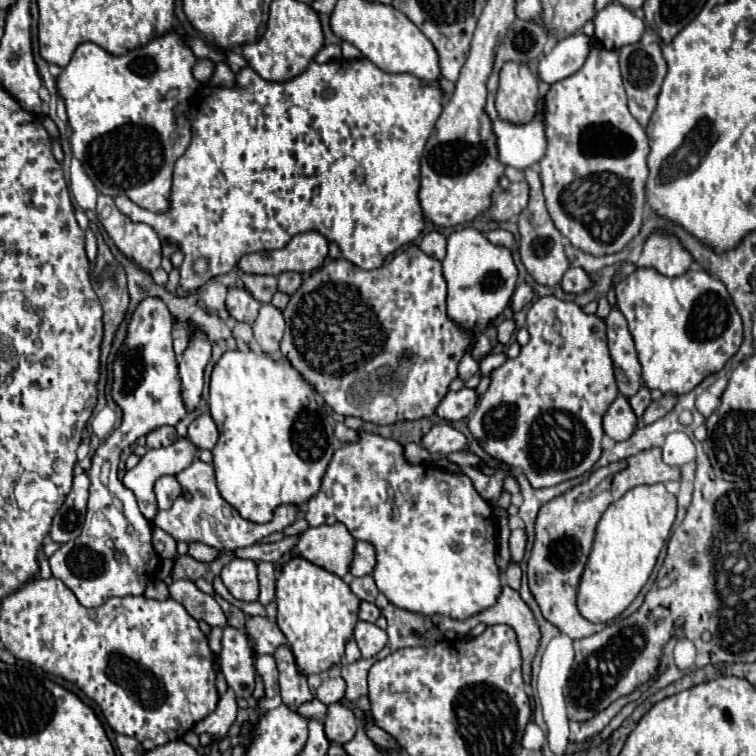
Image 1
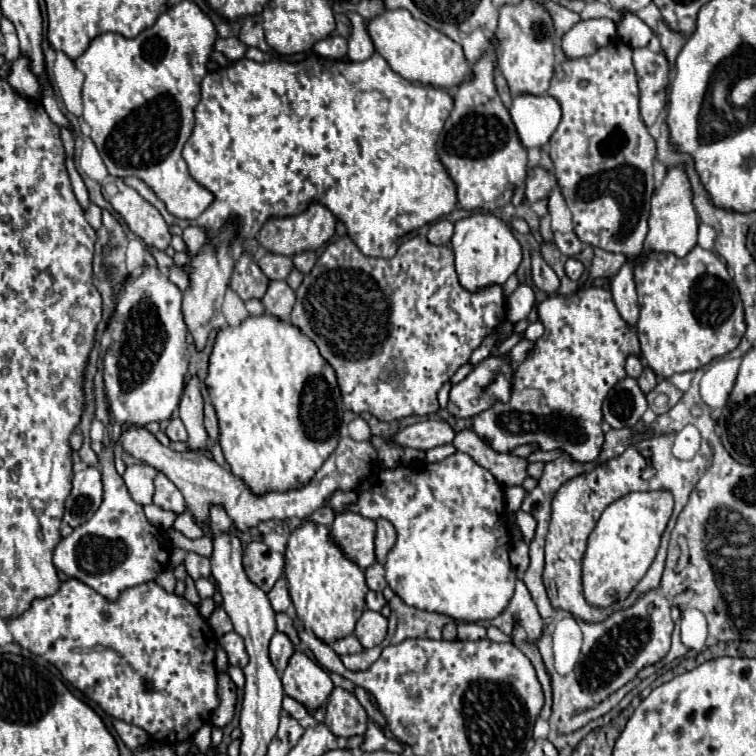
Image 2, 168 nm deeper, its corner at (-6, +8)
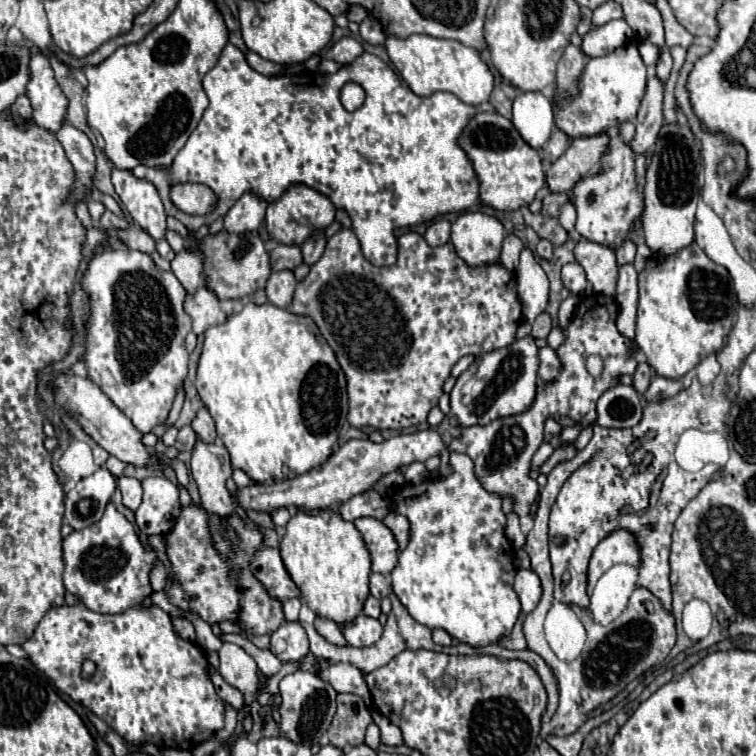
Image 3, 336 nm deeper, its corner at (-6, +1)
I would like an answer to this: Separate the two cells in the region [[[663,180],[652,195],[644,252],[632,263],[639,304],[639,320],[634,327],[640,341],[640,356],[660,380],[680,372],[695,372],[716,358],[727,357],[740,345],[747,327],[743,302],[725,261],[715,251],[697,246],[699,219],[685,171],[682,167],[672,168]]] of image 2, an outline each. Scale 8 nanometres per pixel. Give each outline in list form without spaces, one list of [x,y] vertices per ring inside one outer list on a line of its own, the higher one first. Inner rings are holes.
[[[682,167],[667,171],[661,186],[655,189],[651,199],[649,232],[643,251],[672,253],[676,258],[684,258],[697,245],[699,219],[692,203],[692,191],[688,177]]]
[[[696,245],[684,258],[648,251],[633,259],[632,265],[639,304],[639,320],[634,327],[640,341],[640,356],[657,378],[668,379],[680,372],[695,372],[716,358],[727,357],[740,345],[747,327],[743,302],[731,271],[715,251]]]

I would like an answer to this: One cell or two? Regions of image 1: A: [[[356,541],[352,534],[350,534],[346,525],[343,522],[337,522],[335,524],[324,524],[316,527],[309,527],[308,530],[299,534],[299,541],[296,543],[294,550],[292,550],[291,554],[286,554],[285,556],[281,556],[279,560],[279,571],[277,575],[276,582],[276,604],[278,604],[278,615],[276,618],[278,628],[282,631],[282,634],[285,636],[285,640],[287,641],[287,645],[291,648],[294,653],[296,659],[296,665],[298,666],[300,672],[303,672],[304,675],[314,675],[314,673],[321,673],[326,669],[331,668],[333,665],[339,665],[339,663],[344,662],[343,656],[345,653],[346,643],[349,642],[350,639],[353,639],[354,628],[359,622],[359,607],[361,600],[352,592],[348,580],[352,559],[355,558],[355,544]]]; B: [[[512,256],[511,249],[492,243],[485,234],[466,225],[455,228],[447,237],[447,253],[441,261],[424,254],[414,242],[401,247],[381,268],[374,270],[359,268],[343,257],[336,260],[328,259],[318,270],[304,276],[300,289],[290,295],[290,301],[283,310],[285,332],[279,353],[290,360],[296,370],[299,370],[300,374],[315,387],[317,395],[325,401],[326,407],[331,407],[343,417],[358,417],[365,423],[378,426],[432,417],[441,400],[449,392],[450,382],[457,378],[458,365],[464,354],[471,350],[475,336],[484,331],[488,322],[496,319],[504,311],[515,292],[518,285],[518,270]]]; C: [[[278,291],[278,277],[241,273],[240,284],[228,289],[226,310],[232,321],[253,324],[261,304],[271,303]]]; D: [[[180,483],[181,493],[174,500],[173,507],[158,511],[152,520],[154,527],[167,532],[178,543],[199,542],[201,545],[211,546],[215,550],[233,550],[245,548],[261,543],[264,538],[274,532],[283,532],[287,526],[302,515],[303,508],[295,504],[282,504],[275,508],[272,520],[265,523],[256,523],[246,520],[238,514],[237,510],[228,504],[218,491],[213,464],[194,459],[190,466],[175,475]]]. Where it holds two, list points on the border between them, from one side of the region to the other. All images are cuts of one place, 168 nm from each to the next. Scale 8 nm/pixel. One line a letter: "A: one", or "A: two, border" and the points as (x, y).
A: two, border (279, 566), (292, 555), (301, 555), (345, 579)
B: two, border (441, 261), (443, 279), (446, 283), (447, 315), (464, 329), (468, 329), (474, 336)
C: two, border (240, 284), (251, 293), (261, 303)
D: one

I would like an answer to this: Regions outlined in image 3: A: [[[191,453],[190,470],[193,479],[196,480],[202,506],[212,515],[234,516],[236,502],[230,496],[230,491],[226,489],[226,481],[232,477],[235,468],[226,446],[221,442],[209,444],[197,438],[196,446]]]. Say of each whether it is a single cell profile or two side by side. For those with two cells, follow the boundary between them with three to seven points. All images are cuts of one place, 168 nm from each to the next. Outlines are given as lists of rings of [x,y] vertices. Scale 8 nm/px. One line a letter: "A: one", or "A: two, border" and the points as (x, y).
A: one

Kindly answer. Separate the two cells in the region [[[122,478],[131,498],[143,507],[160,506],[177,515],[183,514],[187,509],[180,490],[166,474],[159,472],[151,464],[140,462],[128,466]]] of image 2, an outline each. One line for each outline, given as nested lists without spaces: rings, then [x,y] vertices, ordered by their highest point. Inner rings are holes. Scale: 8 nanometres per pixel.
[[[140,462],[128,466],[122,476],[131,498],[138,504],[142,504],[143,507],[153,505],[154,480],[158,473],[159,471],[153,468],[151,464]]]
[[[159,472],[154,480],[155,492],[153,505],[160,506],[164,510],[170,510],[177,515],[183,514],[187,509],[182,493],[176,485],[167,478],[166,474]]]

